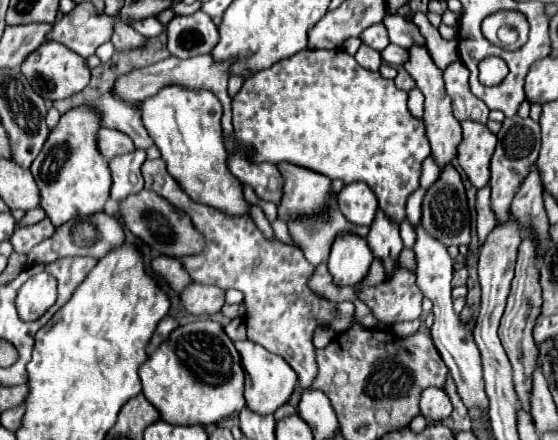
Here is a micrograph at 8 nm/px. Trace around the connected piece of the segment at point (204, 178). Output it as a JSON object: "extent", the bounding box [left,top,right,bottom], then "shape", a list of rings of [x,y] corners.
{"extent":[142,85,248,215],"shape":[[[182,85],[162,87],[156,95],[148,97],[142,107],[142,123],[148,127],[150,137],[166,161],[168,173],[180,187],[198,203],[212,205],[228,215],[248,213],[248,201],[242,195],[240,181],[228,171],[228,153],[222,139],[222,105],[214,93],[206,89],[186,89]]]}

